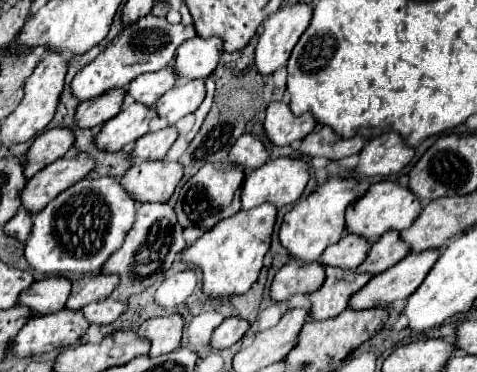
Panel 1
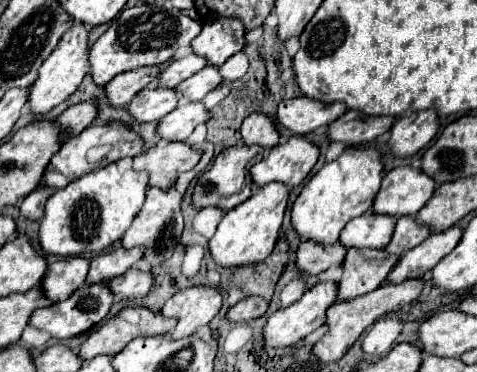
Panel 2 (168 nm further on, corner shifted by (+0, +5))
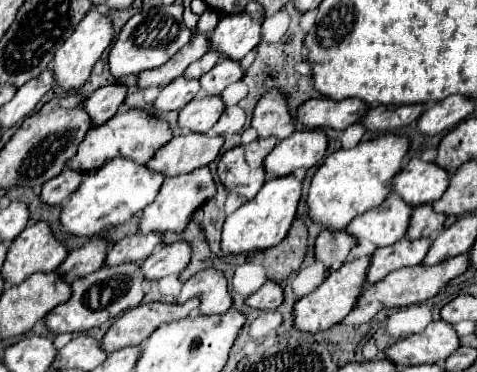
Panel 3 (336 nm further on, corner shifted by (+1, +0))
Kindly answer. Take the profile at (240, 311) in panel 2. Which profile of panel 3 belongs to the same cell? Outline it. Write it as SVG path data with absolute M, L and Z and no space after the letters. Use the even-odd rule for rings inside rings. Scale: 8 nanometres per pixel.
M267 281L257 293L253 293L245 305L247 307L253 307L253 309L275 309L279 307L283 301L283 289L281 285L273 283L273 281Z

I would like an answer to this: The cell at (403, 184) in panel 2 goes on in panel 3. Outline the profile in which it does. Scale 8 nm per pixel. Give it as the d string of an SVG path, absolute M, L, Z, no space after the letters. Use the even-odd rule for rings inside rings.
M411 159L405 169L393 177L391 191L399 195L407 205L419 207L433 203L449 185L449 173L445 173L435 163L423 163L421 159Z

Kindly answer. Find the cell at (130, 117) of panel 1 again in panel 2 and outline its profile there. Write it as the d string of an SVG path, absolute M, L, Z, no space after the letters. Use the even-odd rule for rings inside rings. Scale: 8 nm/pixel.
M144 88L128 104L128 110L140 122L152 122L152 120L162 120L168 112L172 112L176 108L178 100L180 100L178 90Z

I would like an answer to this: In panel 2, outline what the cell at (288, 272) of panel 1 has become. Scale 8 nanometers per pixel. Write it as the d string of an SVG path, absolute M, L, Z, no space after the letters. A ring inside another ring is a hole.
M302 242L296 252L296 266L308 276L316 276L330 266L340 266L344 262L346 248L336 244L320 244L320 242Z

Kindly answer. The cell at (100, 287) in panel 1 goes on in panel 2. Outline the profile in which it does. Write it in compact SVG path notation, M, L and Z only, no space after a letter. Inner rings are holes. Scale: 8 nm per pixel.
M116 248L112 252L106 254L98 254L96 258L92 258L90 262L90 272L86 282L94 284L94 282L104 282L110 278L116 278L120 274L124 274L128 268L132 268L144 254L144 248Z

